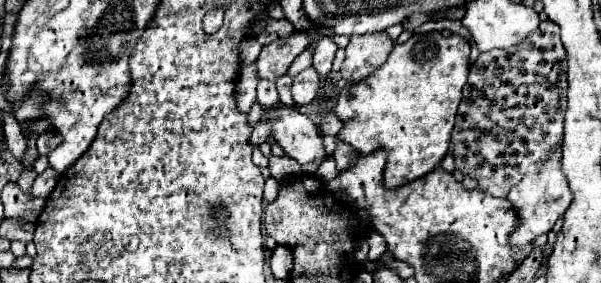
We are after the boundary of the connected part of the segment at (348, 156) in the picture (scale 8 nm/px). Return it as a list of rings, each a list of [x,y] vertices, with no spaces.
[[[337,138],[337,146],[335,146],[335,152],[333,152],[333,158],[335,158],[337,168],[339,168],[341,172],[347,170],[347,168],[351,168],[351,166],[355,164],[357,154],[359,154],[359,152],[357,152],[353,146],[349,146],[349,144],[345,144],[343,140]]]

